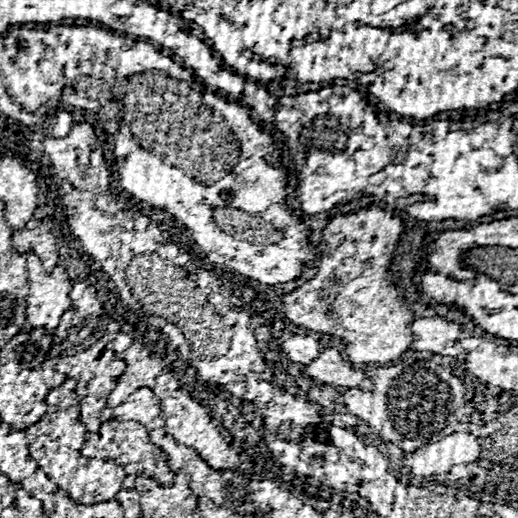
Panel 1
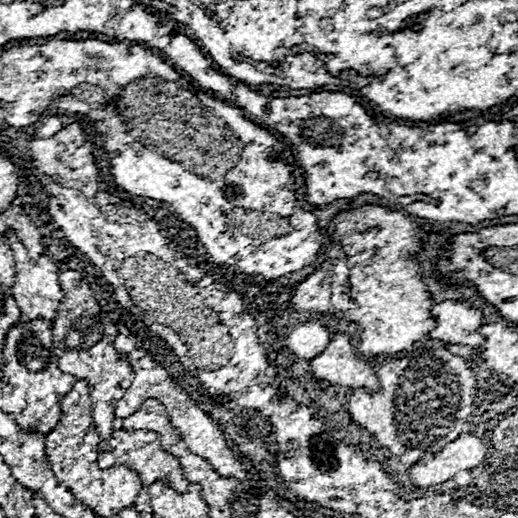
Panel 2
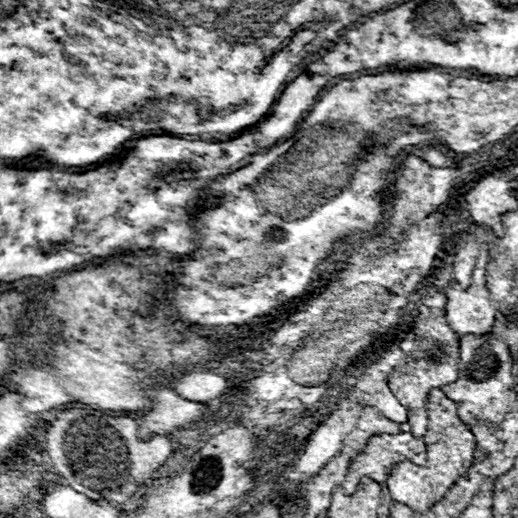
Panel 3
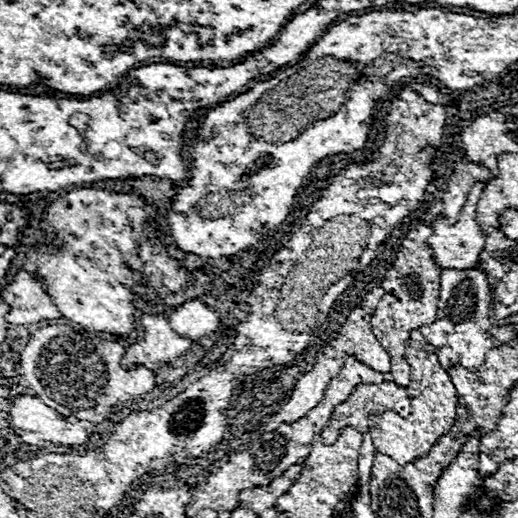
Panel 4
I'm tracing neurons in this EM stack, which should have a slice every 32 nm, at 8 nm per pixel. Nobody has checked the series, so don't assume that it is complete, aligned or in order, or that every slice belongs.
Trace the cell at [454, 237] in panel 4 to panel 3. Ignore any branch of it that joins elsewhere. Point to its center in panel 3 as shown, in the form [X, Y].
[469, 311]

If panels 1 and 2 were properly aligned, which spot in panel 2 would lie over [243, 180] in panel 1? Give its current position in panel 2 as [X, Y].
[245, 175]

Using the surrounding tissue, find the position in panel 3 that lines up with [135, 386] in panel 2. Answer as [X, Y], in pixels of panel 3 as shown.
[387, 395]

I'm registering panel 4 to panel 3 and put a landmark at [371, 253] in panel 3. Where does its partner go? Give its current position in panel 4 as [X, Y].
[355, 181]

